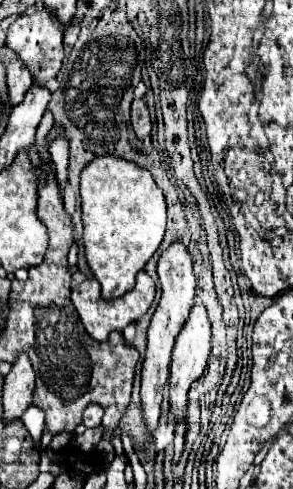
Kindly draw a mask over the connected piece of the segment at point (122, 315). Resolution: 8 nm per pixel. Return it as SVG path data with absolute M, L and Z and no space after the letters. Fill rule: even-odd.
M142 270L138 272L136 276L136 286L134 290L130 290L128 294L120 296L120 298L114 298L114 300L104 300L100 296L100 284L96 278L86 278L82 284L78 284L74 290L72 290L72 304L86 328L86 332L96 340L96 342L106 342L108 340L108 334L112 330L118 330L122 332L130 322L138 320L142 314L146 314L146 310L150 308L152 300L154 300L154 294L156 294L156 284L154 280Z

